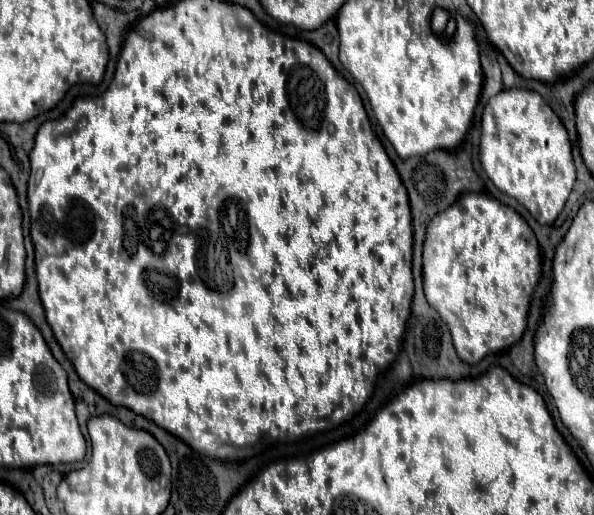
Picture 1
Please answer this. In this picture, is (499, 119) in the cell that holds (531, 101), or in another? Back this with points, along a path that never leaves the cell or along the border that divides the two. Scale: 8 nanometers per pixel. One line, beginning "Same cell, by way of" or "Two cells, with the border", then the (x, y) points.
Same cell, by way of (531, 118)

